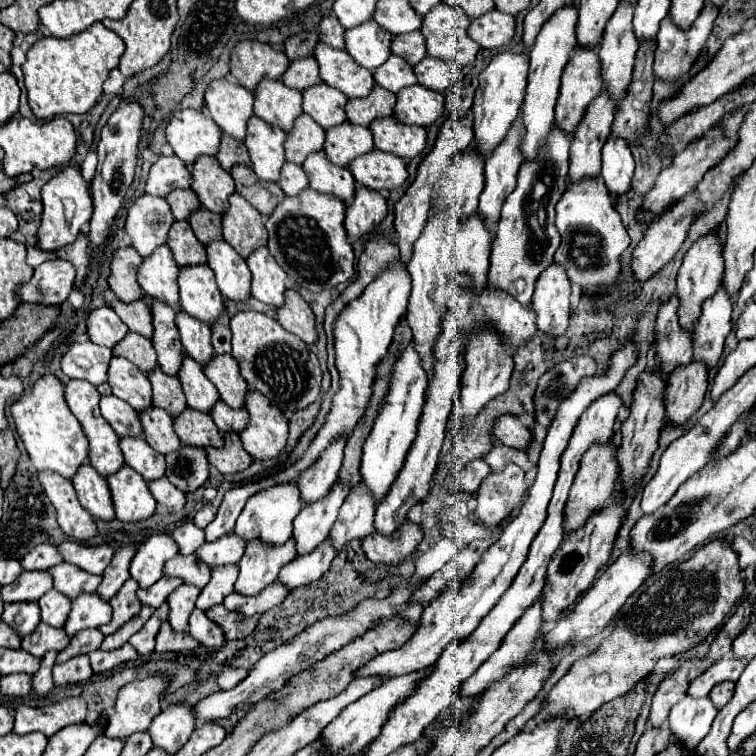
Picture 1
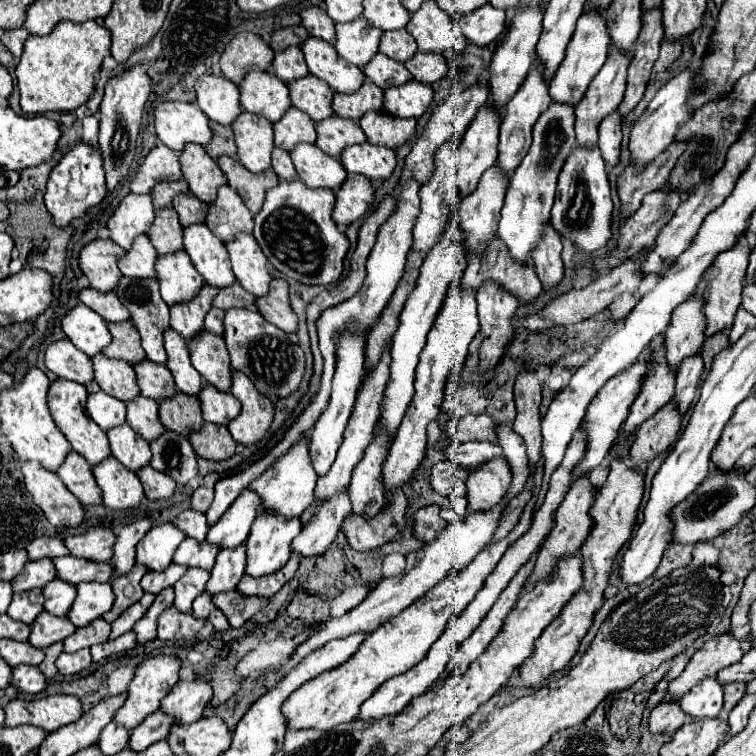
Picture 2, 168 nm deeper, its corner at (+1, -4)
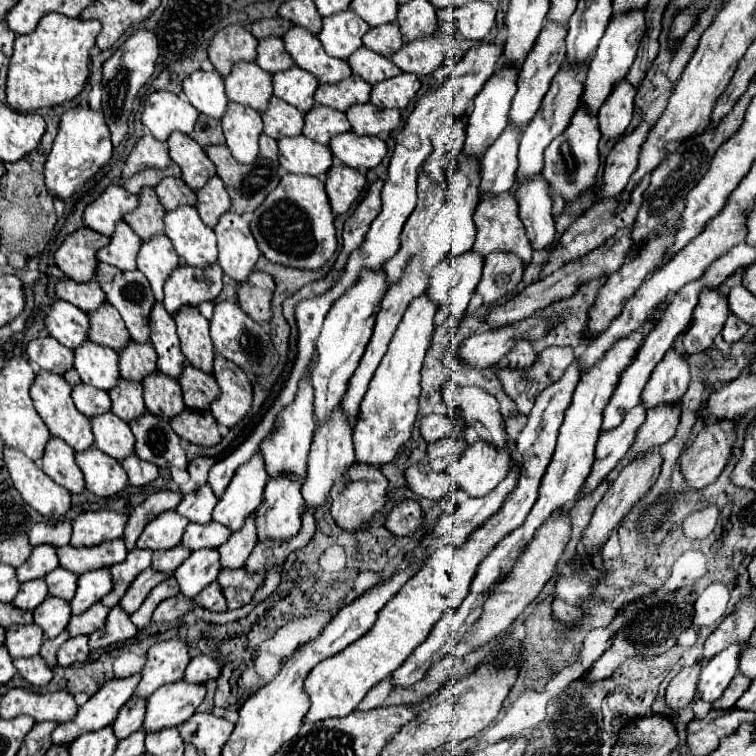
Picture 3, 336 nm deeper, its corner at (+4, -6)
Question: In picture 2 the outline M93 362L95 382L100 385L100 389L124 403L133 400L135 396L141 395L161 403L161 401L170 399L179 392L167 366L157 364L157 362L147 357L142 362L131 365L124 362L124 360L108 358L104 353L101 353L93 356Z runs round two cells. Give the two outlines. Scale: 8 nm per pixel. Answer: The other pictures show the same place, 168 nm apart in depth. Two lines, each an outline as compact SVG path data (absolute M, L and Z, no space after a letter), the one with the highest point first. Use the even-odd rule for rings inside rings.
M104 353L93 356L93 362L95 382L106 394L124 403L141 396L133 365L124 360L108 358Z
M146 357L142 362L133 364L133 367L142 396L161 403L179 392L174 378L165 364L157 364Z

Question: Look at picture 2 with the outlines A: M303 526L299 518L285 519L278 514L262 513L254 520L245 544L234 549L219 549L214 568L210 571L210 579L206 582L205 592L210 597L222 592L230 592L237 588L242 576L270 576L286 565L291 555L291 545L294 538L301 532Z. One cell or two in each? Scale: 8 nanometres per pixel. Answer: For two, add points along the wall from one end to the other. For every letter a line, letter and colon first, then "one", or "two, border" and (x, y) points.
A: two, border (245, 544), (245, 559), (245, 574)

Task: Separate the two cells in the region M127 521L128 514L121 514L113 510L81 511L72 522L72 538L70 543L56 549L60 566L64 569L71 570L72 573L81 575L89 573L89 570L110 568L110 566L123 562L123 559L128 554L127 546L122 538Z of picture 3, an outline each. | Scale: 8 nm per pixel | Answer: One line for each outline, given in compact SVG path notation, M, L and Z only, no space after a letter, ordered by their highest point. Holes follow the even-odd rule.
M113 510L81 511L72 522L71 545L86 548L124 536L128 514Z
M124 539L102 542L102 545L80 548L71 543L56 549L60 560L60 566L71 570L72 573L81 575L89 573L89 570L110 568L127 557L128 549Z

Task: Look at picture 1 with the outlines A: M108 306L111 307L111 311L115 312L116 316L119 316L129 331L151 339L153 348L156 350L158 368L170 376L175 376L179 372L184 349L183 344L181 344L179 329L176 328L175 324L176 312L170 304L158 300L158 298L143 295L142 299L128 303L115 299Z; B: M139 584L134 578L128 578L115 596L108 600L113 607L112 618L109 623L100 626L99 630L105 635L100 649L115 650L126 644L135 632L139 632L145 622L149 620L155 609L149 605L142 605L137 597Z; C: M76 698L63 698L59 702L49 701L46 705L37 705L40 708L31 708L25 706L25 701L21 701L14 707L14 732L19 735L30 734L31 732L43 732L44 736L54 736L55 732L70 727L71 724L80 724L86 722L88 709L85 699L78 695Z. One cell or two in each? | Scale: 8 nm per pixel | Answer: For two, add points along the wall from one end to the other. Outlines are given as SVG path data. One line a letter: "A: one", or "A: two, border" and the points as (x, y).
A: two, border (142, 299), (146, 301), (150, 309), (151, 338)
B: two, border (142, 605), (137, 612), (115, 631), (105, 636)
C: one

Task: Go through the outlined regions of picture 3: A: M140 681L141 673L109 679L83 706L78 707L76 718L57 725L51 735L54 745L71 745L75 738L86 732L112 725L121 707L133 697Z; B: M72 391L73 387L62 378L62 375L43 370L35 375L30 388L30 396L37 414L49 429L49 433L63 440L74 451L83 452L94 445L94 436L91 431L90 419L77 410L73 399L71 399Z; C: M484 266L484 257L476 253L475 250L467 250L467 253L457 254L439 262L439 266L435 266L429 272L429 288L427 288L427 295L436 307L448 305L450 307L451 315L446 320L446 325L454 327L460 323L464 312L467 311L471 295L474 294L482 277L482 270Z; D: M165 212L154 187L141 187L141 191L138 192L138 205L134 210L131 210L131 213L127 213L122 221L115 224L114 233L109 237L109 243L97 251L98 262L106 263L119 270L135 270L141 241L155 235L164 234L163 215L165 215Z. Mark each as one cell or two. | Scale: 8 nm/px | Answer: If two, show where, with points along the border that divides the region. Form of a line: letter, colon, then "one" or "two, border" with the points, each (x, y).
A: one
B: one
C: one
D: two, border (122, 221), (133, 230), (142, 240)

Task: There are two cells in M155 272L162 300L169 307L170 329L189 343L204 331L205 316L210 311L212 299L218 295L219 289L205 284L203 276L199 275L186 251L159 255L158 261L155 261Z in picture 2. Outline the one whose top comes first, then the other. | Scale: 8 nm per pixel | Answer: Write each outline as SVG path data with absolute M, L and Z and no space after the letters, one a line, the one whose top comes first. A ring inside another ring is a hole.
M186 251L159 255L155 272L162 300L168 307L191 302L205 285Z
M205 284L191 302L169 306L170 329L187 340L187 343L194 340L204 331L205 316L218 292L218 288Z

